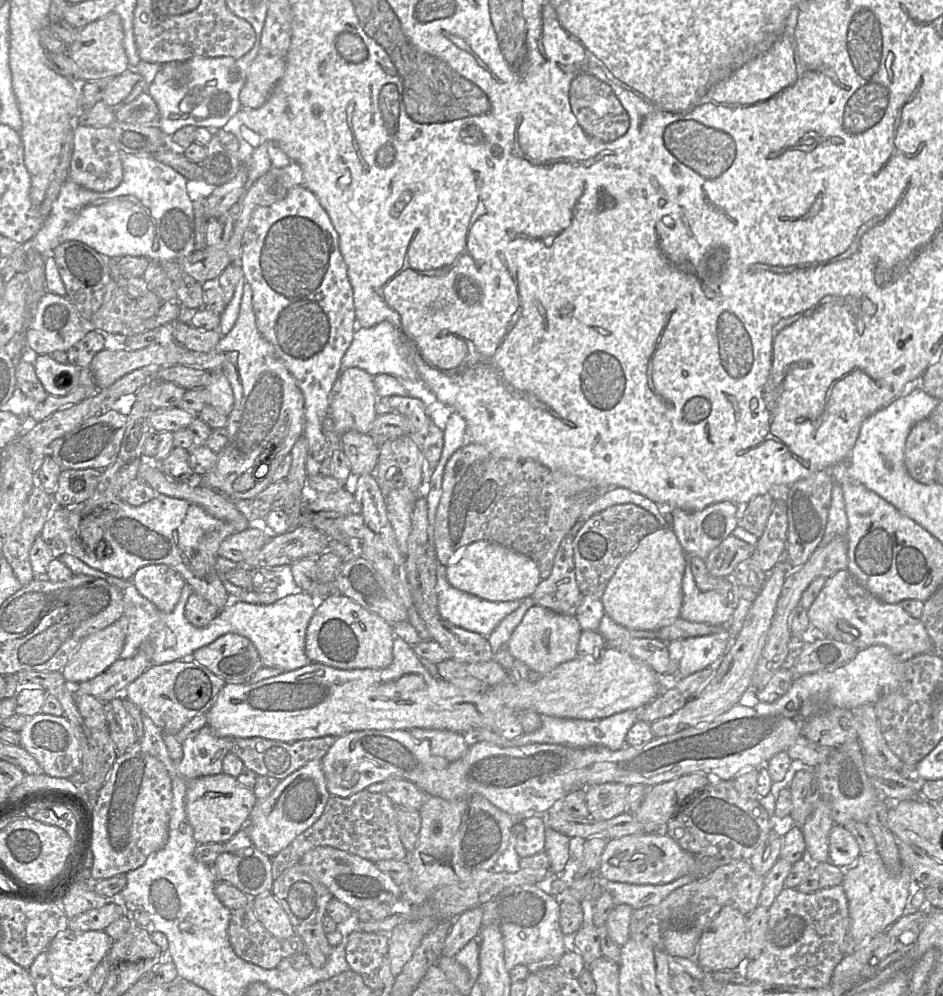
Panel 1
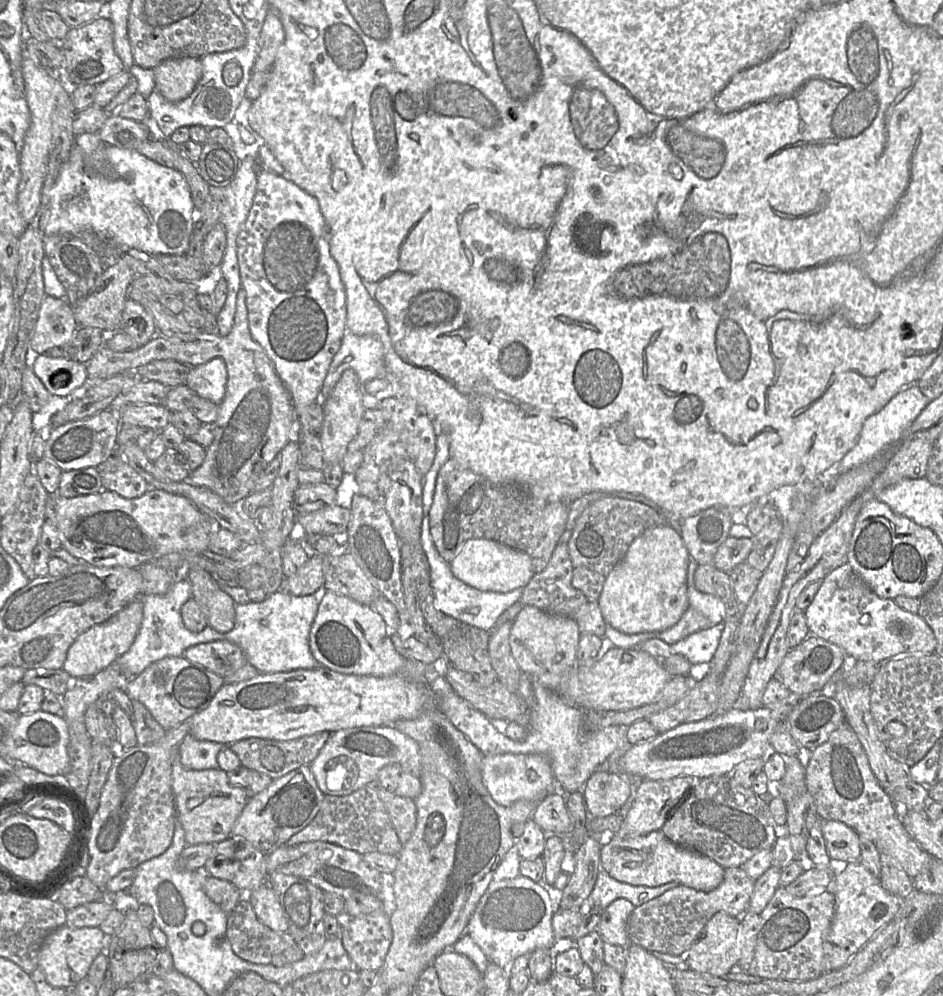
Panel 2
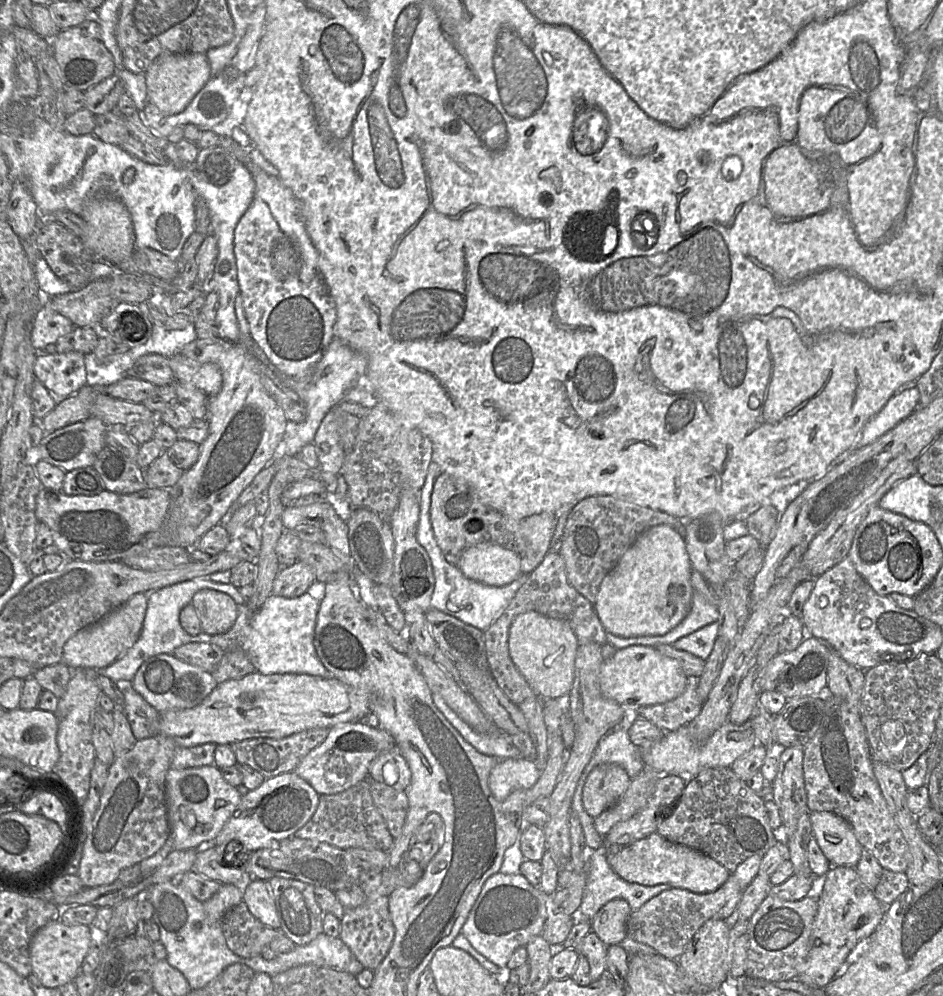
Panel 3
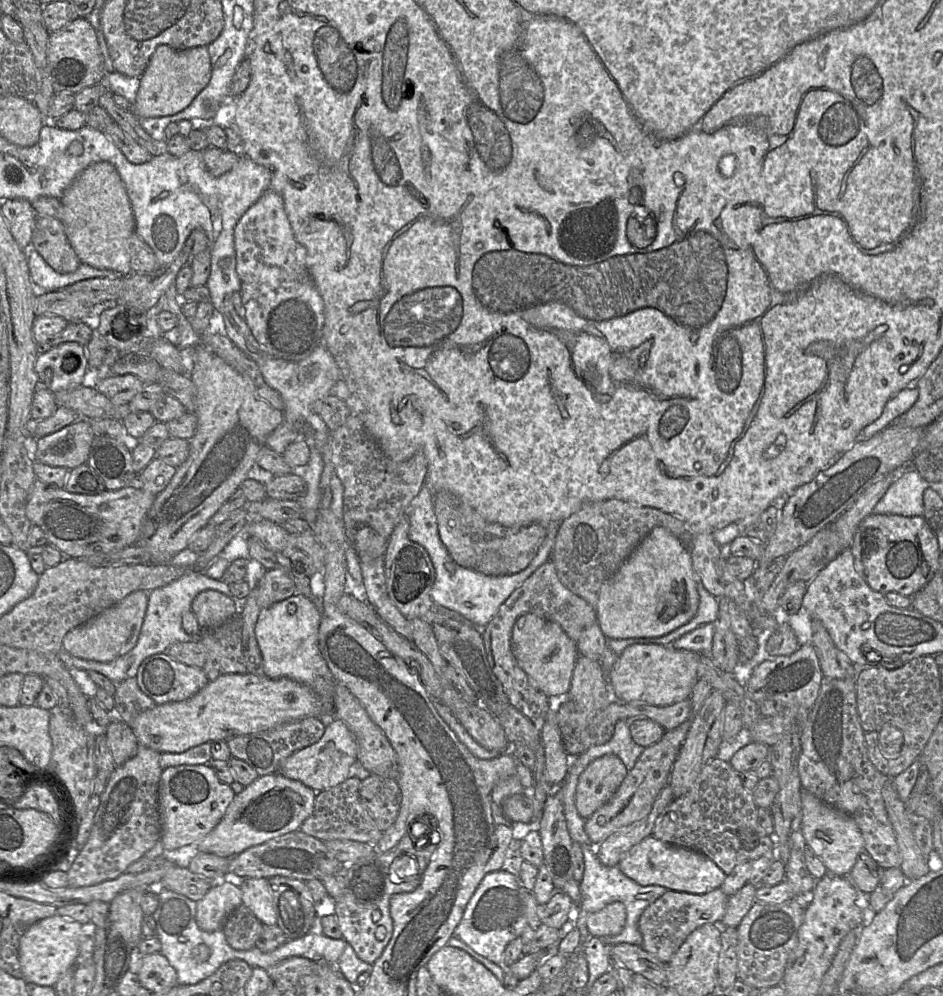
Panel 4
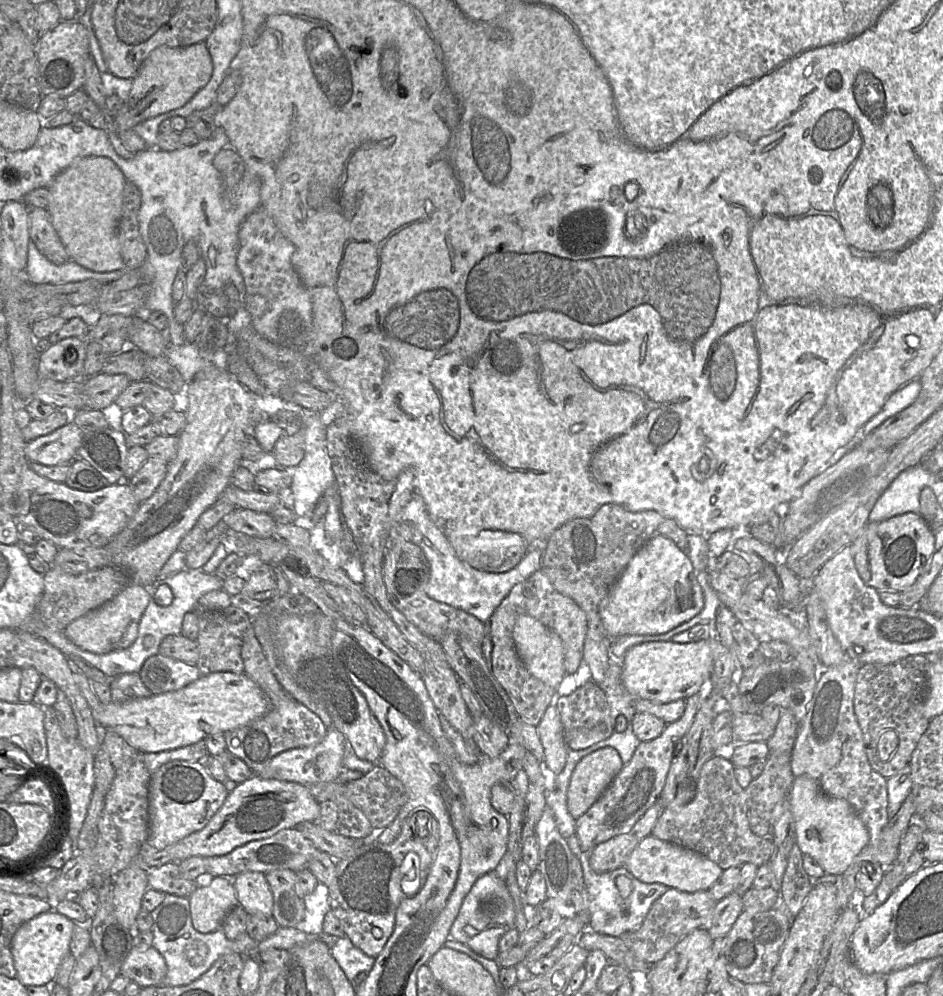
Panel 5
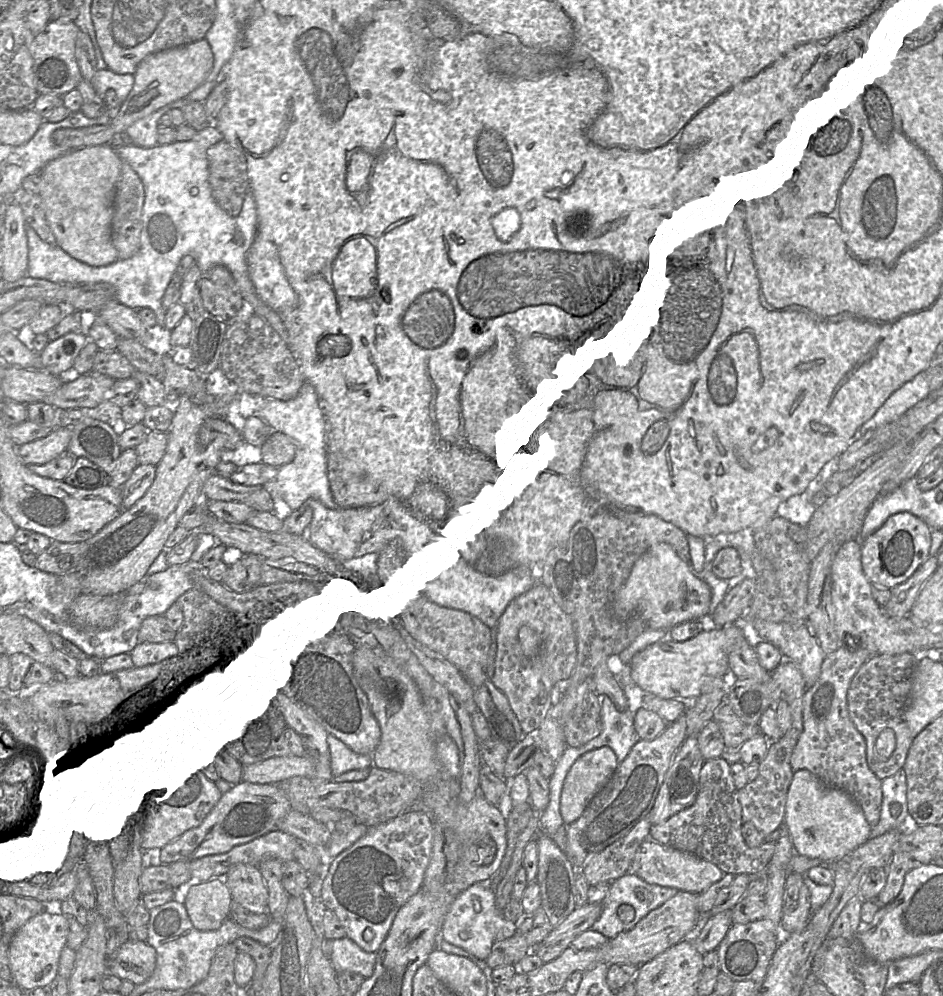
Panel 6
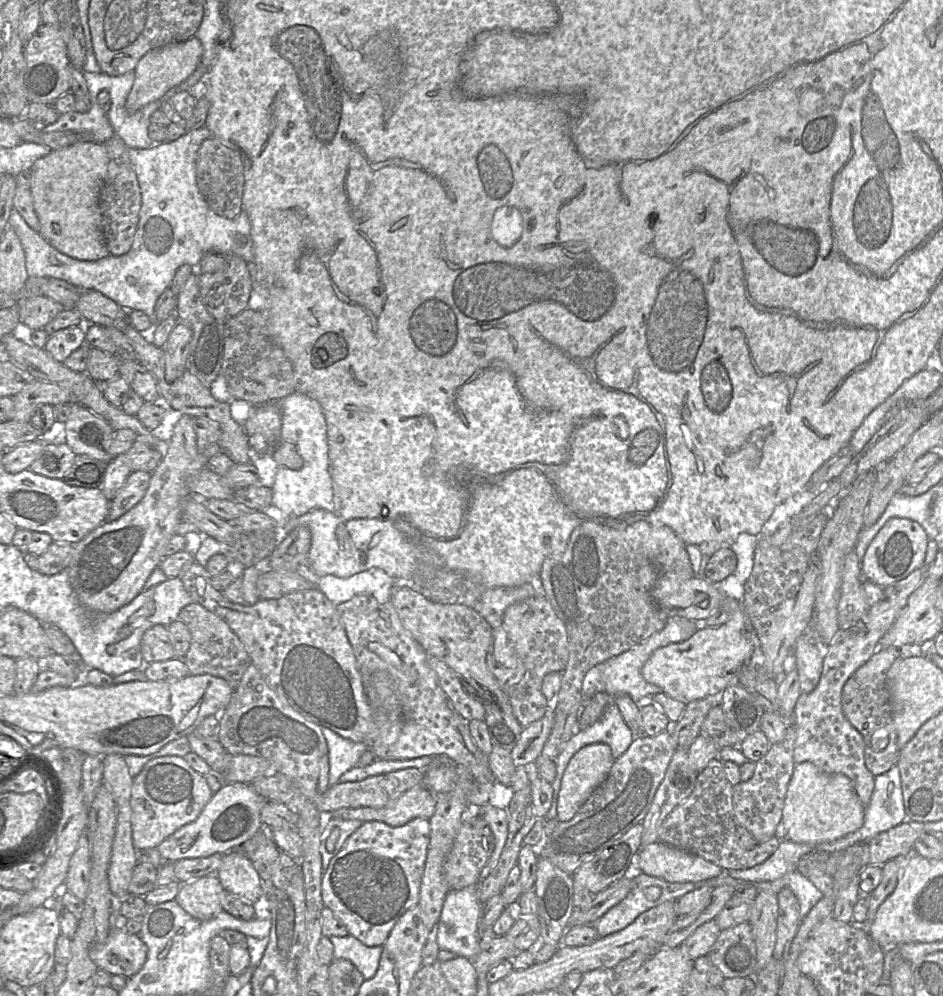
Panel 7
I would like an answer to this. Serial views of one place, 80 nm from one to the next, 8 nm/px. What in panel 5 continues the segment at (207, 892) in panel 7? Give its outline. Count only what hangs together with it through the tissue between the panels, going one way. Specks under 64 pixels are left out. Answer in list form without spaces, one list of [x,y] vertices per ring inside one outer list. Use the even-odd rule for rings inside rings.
[[[226,877],[199,884],[188,899],[193,927],[200,933],[222,928],[227,914],[238,905],[234,885]]]

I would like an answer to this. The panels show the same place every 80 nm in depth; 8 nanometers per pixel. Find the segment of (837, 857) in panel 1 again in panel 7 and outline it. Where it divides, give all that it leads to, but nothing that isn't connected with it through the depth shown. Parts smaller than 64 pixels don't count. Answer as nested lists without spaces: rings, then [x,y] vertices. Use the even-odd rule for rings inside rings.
[[[803,762],[795,764],[786,792],[782,821],[788,840],[816,845],[858,830],[864,822],[864,806],[847,776],[827,773],[811,762]]]

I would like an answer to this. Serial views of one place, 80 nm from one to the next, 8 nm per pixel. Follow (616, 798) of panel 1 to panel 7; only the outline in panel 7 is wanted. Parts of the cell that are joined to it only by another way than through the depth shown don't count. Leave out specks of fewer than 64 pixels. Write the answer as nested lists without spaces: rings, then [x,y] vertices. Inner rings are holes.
[[[604,743],[583,747],[570,760],[565,770],[557,804],[557,819],[571,820],[590,794],[608,775],[614,759]]]

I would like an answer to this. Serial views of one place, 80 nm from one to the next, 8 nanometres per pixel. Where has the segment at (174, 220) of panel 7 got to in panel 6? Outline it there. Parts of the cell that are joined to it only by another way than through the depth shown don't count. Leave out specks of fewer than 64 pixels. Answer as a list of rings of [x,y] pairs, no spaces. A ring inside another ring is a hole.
[[[208,125],[197,131],[190,141],[175,141],[152,148],[133,144],[117,147],[118,157],[131,166],[144,186],[145,200],[138,253],[107,266],[89,266],[68,255],[58,245],[44,242],[26,223],[27,276],[58,284],[110,284],[115,290],[117,301],[133,310],[151,309],[156,315],[157,324],[164,326],[167,311],[162,306],[162,298],[181,259],[191,255],[203,274],[214,266],[225,266],[233,275],[243,300],[250,301],[255,314],[265,318],[286,341],[286,329],[281,316],[261,301],[249,276],[247,252],[258,233],[257,208],[252,192],[249,190],[245,194],[238,217],[228,215],[211,194],[206,151],[221,140],[221,132],[214,125]]]

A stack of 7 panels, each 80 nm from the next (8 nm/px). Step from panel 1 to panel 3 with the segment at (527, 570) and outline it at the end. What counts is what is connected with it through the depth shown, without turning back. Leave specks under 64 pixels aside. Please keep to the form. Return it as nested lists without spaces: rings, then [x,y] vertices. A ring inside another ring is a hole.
[[[480,543],[468,548],[456,566],[465,577],[494,587],[505,586],[522,574],[520,557],[492,543]]]

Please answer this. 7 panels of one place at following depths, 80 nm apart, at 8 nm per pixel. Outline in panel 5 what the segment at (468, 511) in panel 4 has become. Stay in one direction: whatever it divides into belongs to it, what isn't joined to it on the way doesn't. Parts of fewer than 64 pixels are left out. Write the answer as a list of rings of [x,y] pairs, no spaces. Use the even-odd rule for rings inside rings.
[[[443,525],[443,533],[459,559],[477,570],[492,573],[504,573],[513,569],[530,547],[519,534],[502,530],[482,530],[476,535],[462,535]]]

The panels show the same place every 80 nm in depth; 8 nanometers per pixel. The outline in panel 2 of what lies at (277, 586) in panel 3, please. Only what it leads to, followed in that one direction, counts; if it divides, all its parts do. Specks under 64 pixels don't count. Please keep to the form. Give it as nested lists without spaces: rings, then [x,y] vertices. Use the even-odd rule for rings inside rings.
[[[313,555],[297,572],[282,582],[282,589],[293,596],[313,595],[324,586],[323,557]]]

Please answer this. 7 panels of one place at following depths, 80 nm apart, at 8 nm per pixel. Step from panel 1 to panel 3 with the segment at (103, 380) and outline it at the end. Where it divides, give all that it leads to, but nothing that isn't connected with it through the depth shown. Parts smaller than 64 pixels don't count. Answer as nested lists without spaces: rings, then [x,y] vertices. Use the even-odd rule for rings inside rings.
[[[241,293],[235,298],[235,314],[240,331],[239,342],[197,339],[193,323],[184,329],[166,330],[163,325],[153,322],[151,336],[143,345],[102,361],[134,364],[144,355],[158,354],[168,358],[180,352],[199,364],[215,363],[222,373],[220,392],[208,396],[206,420],[209,432],[199,445],[198,460],[183,472],[171,489],[171,503],[162,526],[162,546],[196,547],[197,541],[207,531],[223,523],[242,491],[273,461],[286,433],[288,421],[285,414],[260,380],[260,366],[263,363],[245,346],[250,329]]]

